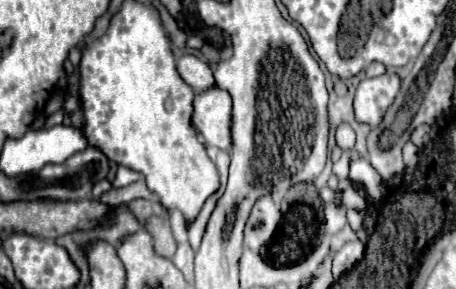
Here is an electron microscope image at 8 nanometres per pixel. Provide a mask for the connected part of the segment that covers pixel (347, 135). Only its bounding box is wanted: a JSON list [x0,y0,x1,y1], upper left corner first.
[336,123,356,151]

